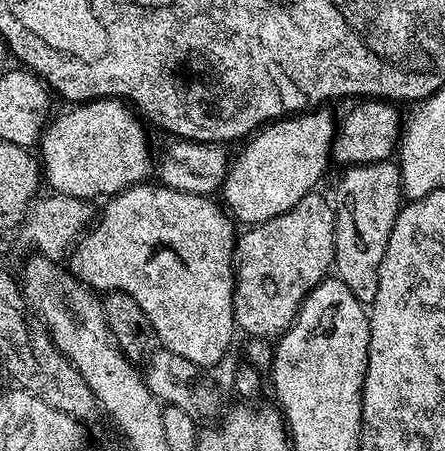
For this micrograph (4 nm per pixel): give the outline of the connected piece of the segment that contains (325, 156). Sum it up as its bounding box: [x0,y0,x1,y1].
[220,108,336,228]

